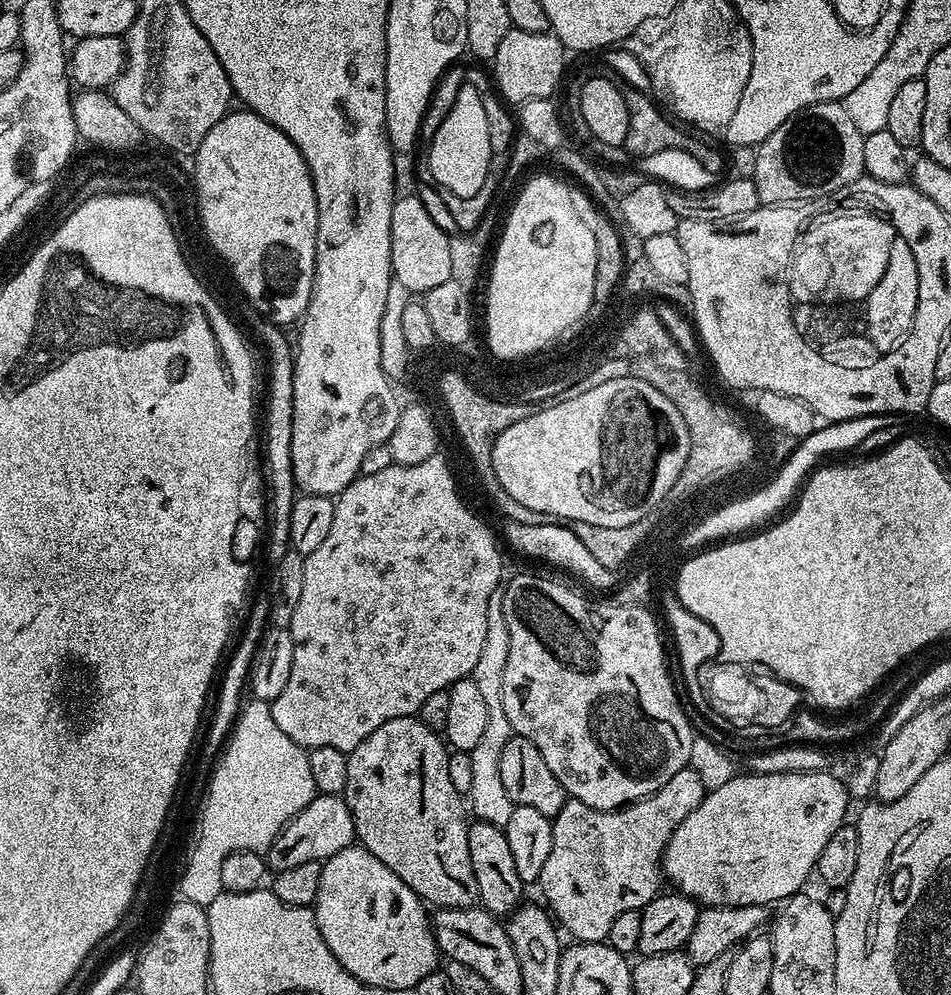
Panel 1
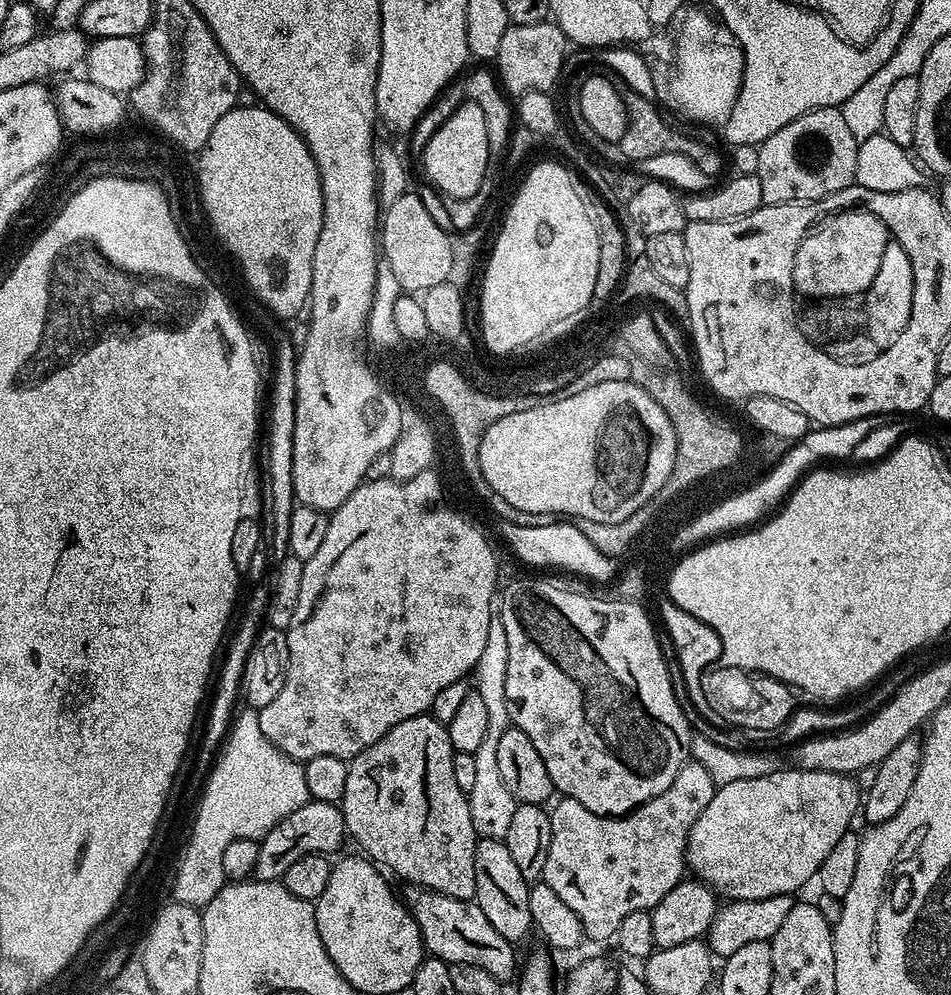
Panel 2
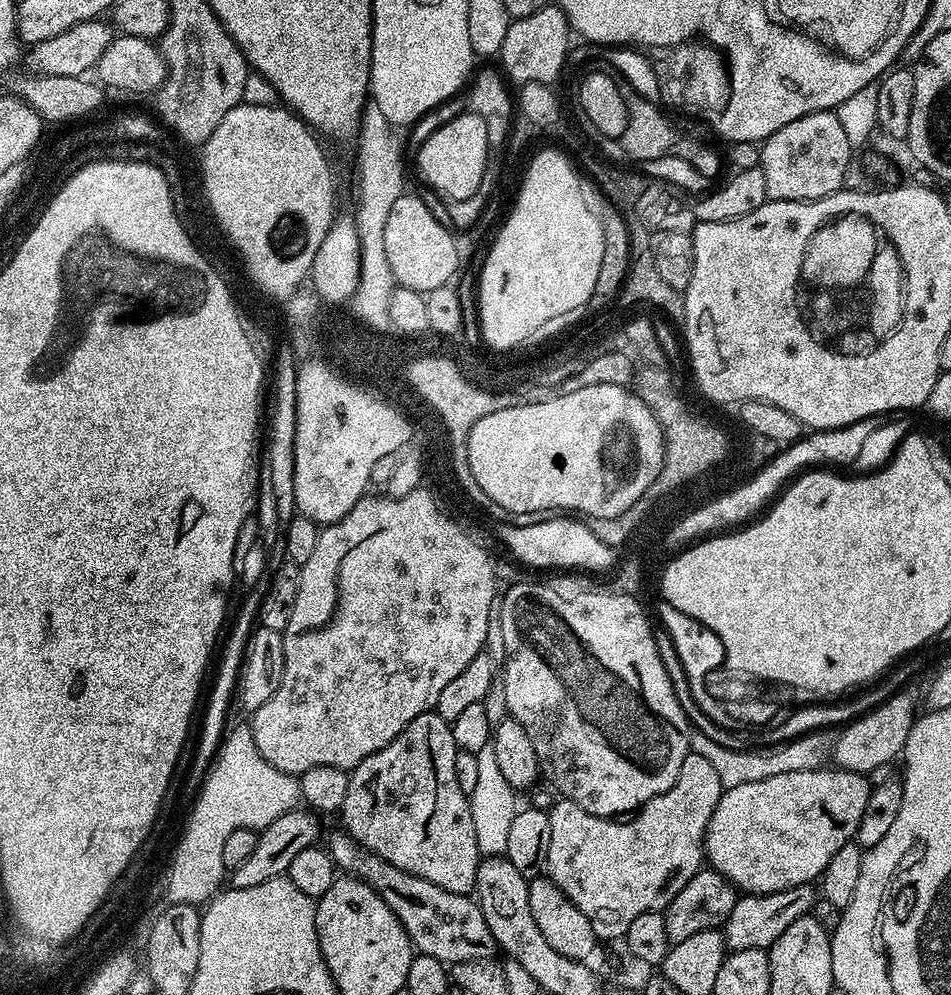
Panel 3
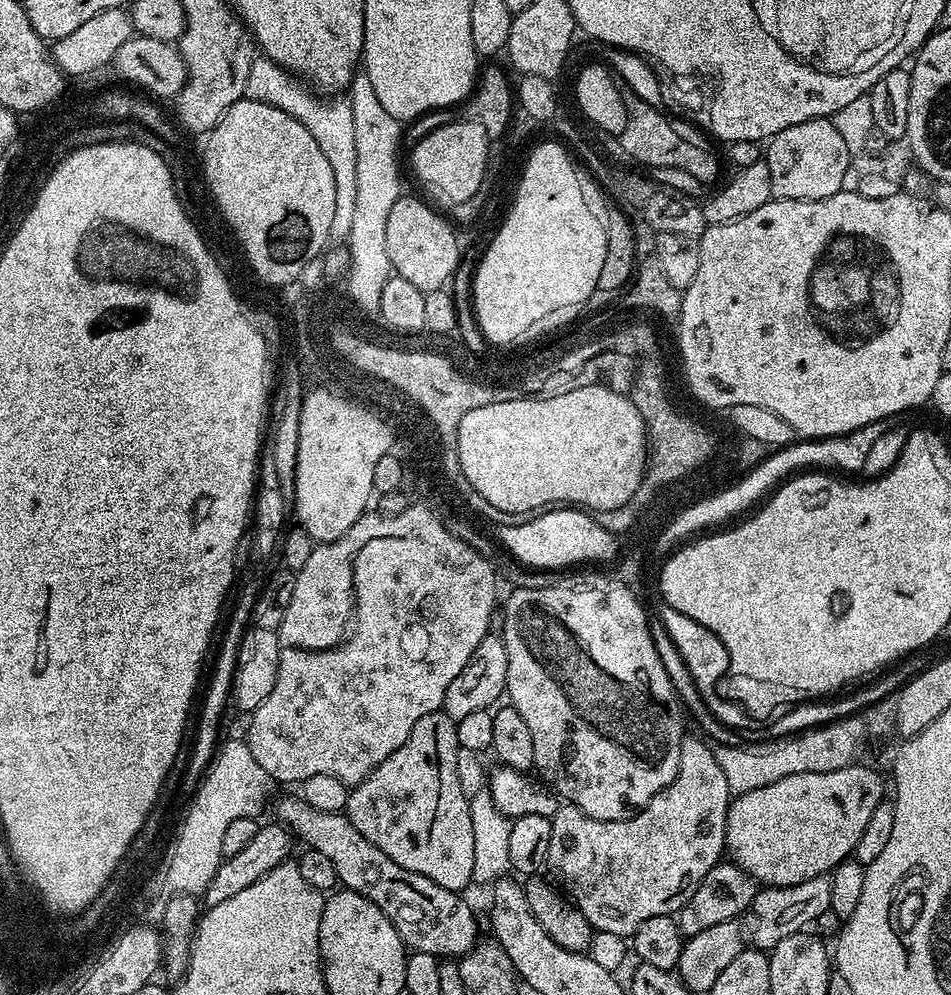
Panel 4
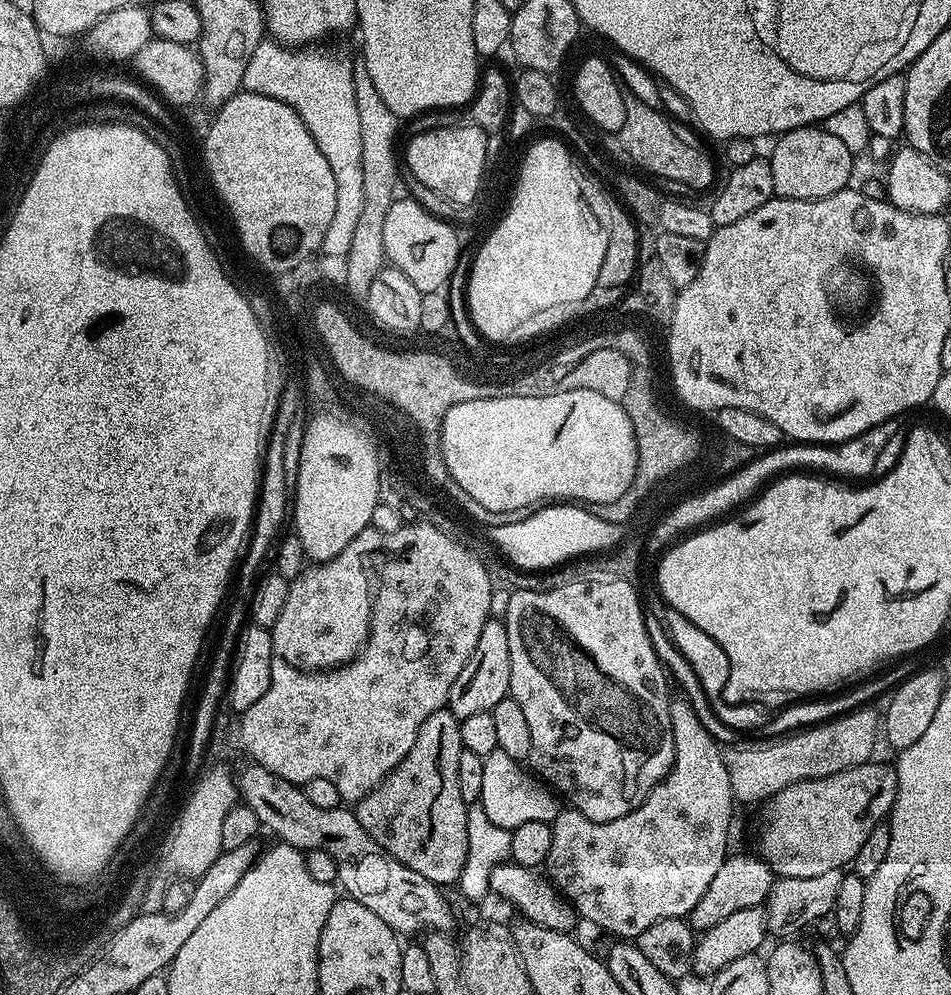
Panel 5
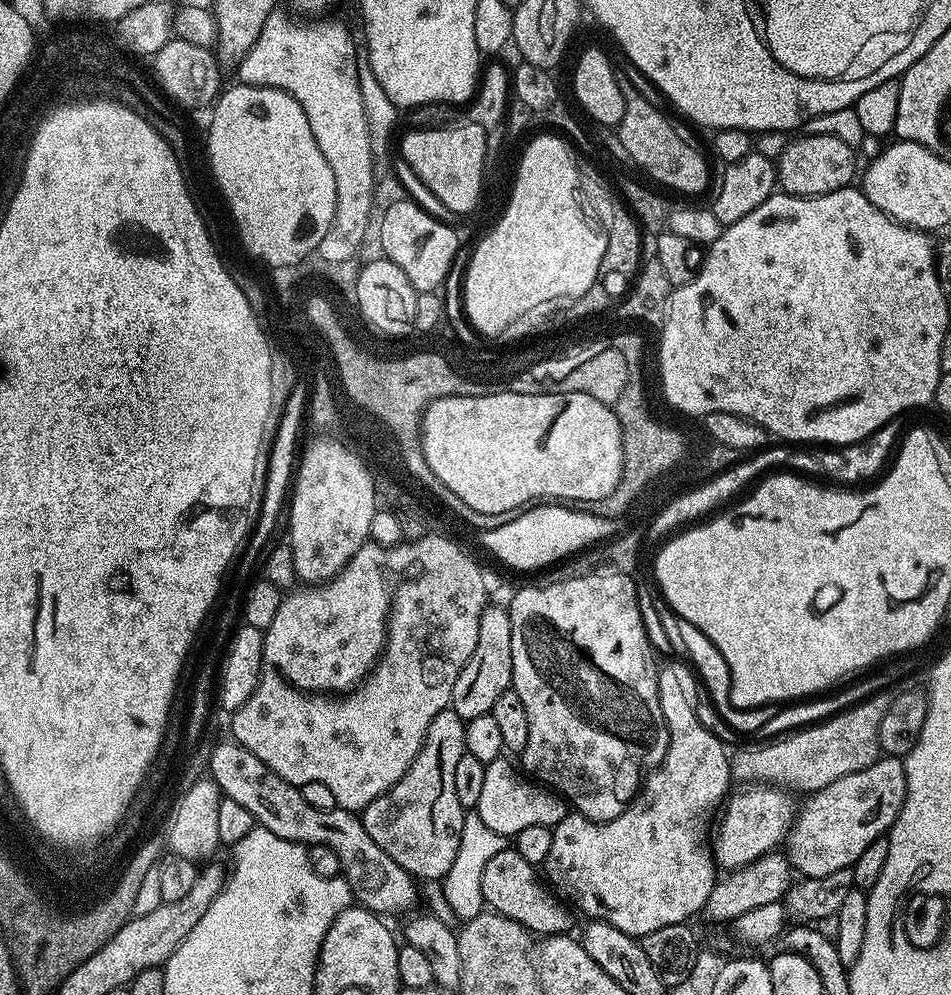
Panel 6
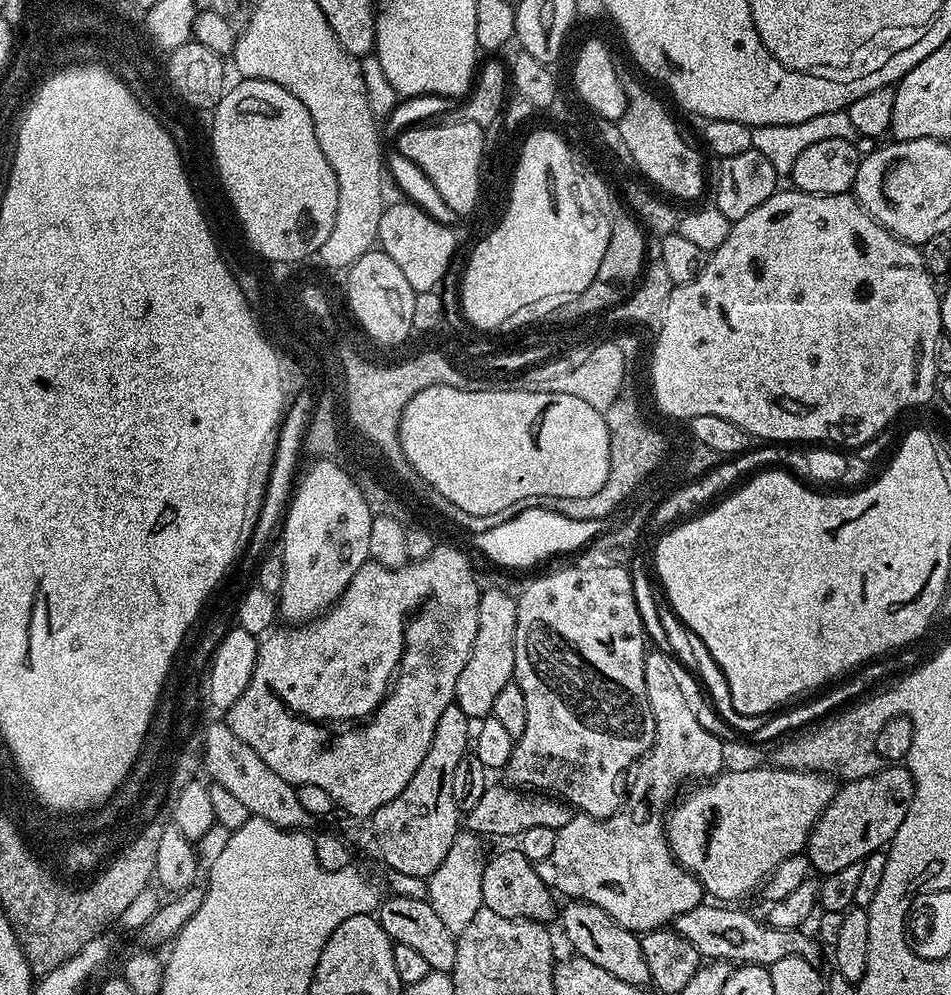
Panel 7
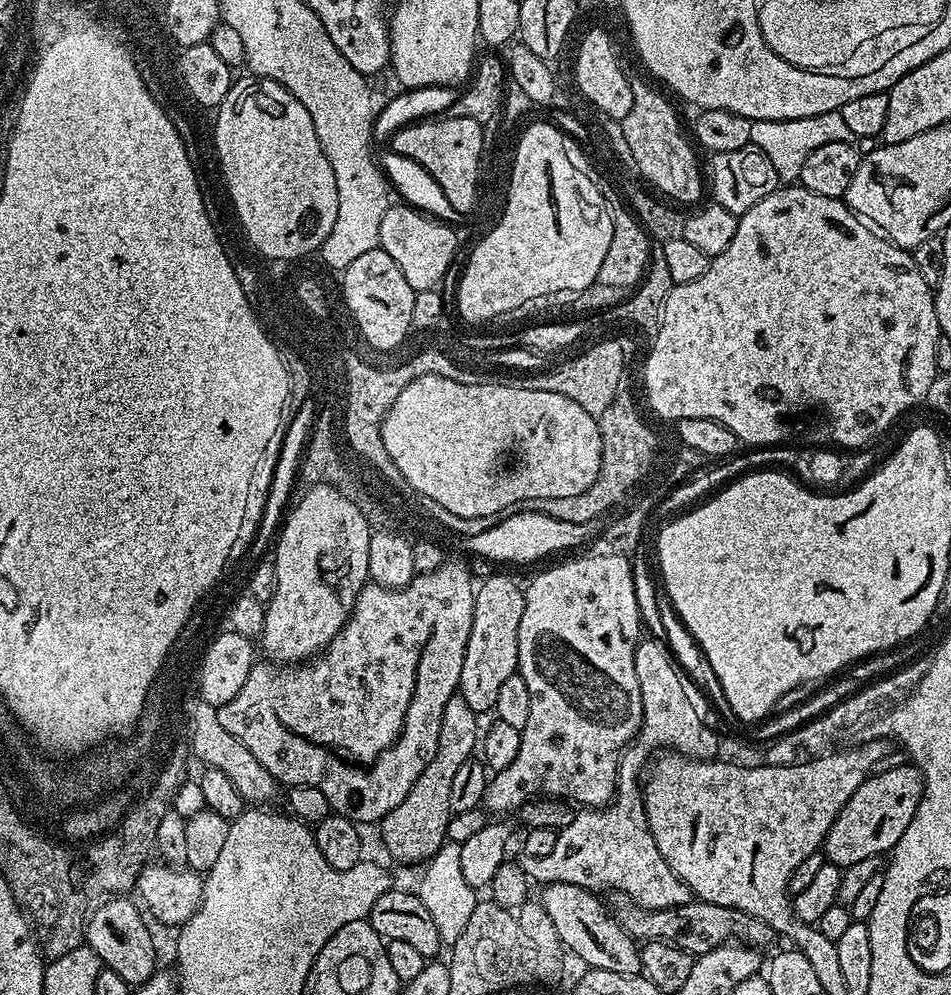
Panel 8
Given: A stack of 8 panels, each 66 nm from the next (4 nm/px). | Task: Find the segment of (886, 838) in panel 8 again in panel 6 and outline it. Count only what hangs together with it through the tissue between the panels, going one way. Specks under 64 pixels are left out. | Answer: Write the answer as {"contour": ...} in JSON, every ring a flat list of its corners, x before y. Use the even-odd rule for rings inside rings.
{"contour":[[891,754,881,755,873,764,866,766,866,770,837,776,830,786,811,793,805,799,808,801,799,805,796,822,786,841,786,855,793,869,804,878,826,878,826,874,834,874,834,870,851,868,858,858,862,858,862,850,866,850,870,842,881,839,891,828,902,810,907,793,903,759]]}

